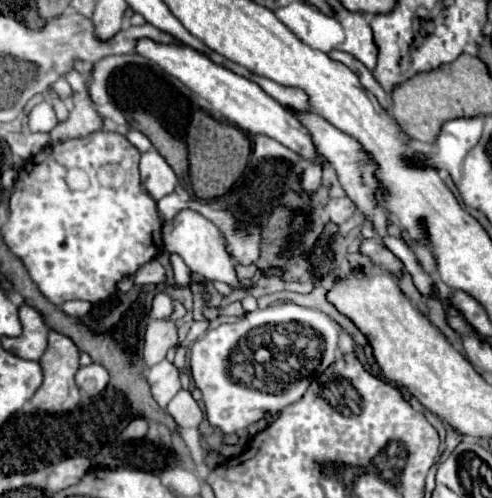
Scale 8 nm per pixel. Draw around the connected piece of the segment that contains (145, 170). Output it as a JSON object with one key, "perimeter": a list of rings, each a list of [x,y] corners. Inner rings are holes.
{"perimeter":[[[151,148],[149,152],[141,154],[141,180],[143,180],[143,188],[155,198],[161,200],[163,196],[171,194],[177,186],[177,176],[173,172],[173,168],[167,164],[167,160],[155,150]]]}

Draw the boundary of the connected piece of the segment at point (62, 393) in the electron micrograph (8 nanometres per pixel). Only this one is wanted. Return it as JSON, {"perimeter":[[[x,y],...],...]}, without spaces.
{"perimeter":[[[51,330],[49,332],[49,346],[43,352],[43,356],[39,358],[39,364],[43,370],[43,384],[33,394],[31,404],[35,408],[47,410],[47,412],[69,412],[69,410],[77,408],[79,388],[75,384],[75,372],[79,370],[79,348],[75,346],[75,342],[69,336],[63,336],[59,332]]]}

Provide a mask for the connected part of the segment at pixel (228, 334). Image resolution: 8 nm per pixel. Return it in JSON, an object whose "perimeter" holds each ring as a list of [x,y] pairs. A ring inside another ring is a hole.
{"perimeter":[[[293,302],[267,306],[265,310],[245,314],[233,324],[209,328],[207,334],[193,342],[189,356],[191,376],[203,394],[209,424],[219,428],[223,434],[235,434],[249,424],[279,414],[285,406],[301,400],[307,386],[313,382],[313,376],[321,376],[321,372],[325,372],[325,368],[337,358],[337,338],[339,330],[327,314],[315,308],[297,306]],[[285,348],[293,348],[295,354],[287,354]]]}

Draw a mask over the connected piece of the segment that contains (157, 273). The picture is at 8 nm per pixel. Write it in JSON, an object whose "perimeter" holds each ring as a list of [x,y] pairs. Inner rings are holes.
{"perimeter":[[[151,260],[149,264],[141,266],[141,270],[135,274],[135,284],[139,284],[139,286],[143,286],[147,282],[159,284],[163,280],[165,280],[165,268],[157,260]]]}

